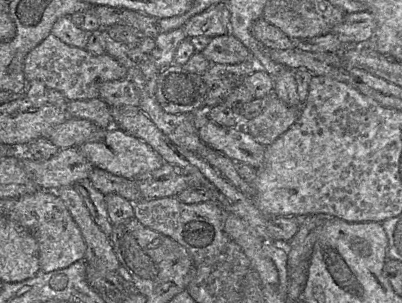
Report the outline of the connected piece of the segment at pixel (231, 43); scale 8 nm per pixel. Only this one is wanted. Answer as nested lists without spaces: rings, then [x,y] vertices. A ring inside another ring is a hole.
[[[230,33],[211,38],[201,53],[211,63],[238,64],[253,61],[251,51]]]

